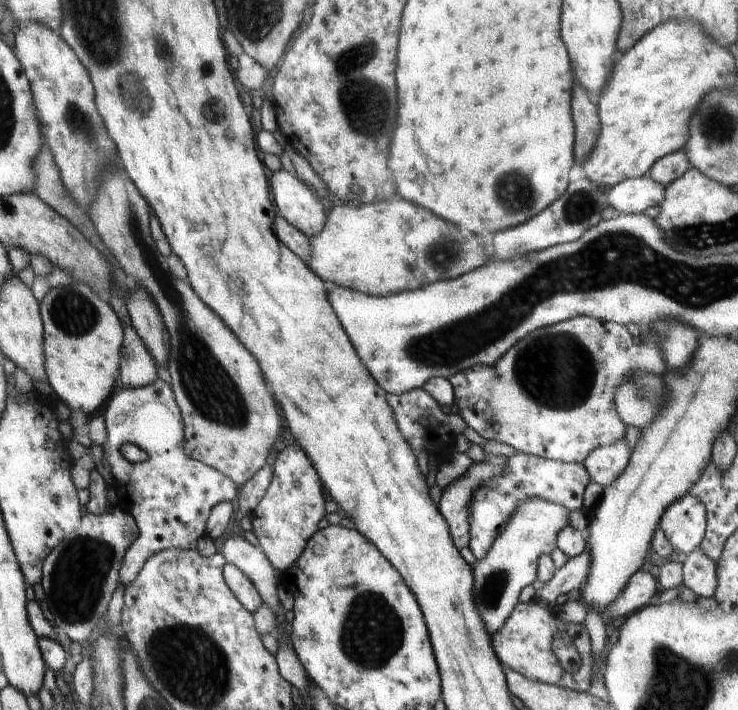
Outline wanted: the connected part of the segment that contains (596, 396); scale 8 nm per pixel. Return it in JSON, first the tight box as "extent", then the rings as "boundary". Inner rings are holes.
{"extent":[448,315,667,464],"boundary":[[[580,315],[531,332],[510,348],[498,363],[492,366],[474,364],[474,367],[450,376],[448,382],[454,391],[453,404],[458,406],[462,420],[485,441],[508,444],[516,453],[584,464],[596,448],[625,438],[626,426],[616,412],[614,390],[624,384],[634,370],[648,370],[663,376],[667,364],[662,358],[658,336],[650,331],[641,338],[634,337],[626,324]]]}

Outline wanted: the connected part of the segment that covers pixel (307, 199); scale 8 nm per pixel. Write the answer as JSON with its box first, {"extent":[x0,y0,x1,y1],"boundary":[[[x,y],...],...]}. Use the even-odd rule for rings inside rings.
{"extent":[270,169,324,238],"boundary":[[[282,169],[272,175],[270,188],[273,188],[274,204],[286,222],[309,238],[324,230],[324,206],[302,180]]]}

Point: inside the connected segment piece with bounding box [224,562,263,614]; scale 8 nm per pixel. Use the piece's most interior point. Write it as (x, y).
(243, 588)

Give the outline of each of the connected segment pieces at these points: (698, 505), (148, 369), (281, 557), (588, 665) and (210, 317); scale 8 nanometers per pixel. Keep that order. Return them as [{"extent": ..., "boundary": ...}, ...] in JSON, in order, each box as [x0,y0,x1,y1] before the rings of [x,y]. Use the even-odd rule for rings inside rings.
[{"extent":[659,494,706,555],"boundary":[[[688,494],[664,510],[659,530],[670,540],[674,555],[679,552],[688,555],[694,548],[700,546],[706,526],[704,504],[696,496]]]},{"extent":[122,324,158,388],"boundary":[[[126,324],[126,342],[124,343],[124,358],[122,358],[122,388],[144,388],[149,387],[158,379],[156,373],[156,362],[150,356],[142,337],[130,324]]]},{"extent":[250,442,324,573],"boundary":[[[292,442],[290,446],[286,446],[284,450],[278,450],[273,458],[274,474],[270,480],[264,496],[260,499],[258,506],[254,508],[253,514],[250,516],[253,526],[254,543],[264,551],[266,558],[272,563],[272,566],[278,573],[286,573],[298,560],[301,552],[306,548],[308,540],[318,530],[318,522],[324,518],[324,488],[320,482],[320,476],[312,462],[308,460],[308,456],[304,454],[304,450],[300,448],[298,442]]]},{"extent":[493,601,592,692],"boundary":[[[532,601],[528,604],[518,603],[512,609],[509,620],[501,631],[493,636],[494,652],[502,664],[512,668],[514,672],[534,682],[561,686],[573,691],[587,692],[592,682],[592,651],[590,637],[584,623],[568,623],[557,617],[556,607],[546,608]],[[565,631],[572,638],[576,650],[580,653],[581,668],[577,672],[566,672],[560,665],[556,654],[552,651],[552,636],[556,632]]]},{"extent":[91,166,282,488],"boundary":[[[121,166],[120,170],[112,170],[106,176],[100,196],[92,206],[91,217],[104,244],[127,273],[130,283],[144,288],[150,294],[150,298],[161,312],[166,328],[169,329],[172,350],[167,367],[170,372],[170,384],[184,418],[186,456],[192,456],[194,460],[200,460],[218,469],[218,472],[230,477],[230,480],[241,488],[248,478],[252,479],[266,464],[268,452],[282,430],[278,404],[274,400],[274,393],[266,384],[265,376],[262,376],[258,361],[250,354],[246,345],[242,344],[234,332],[222,322],[222,317],[194,292],[189,281],[180,280],[168,270],[168,260],[166,256],[162,256],[150,234],[150,211],[148,201],[144,200],[144,195],[138,192],[138,188]]]}]

